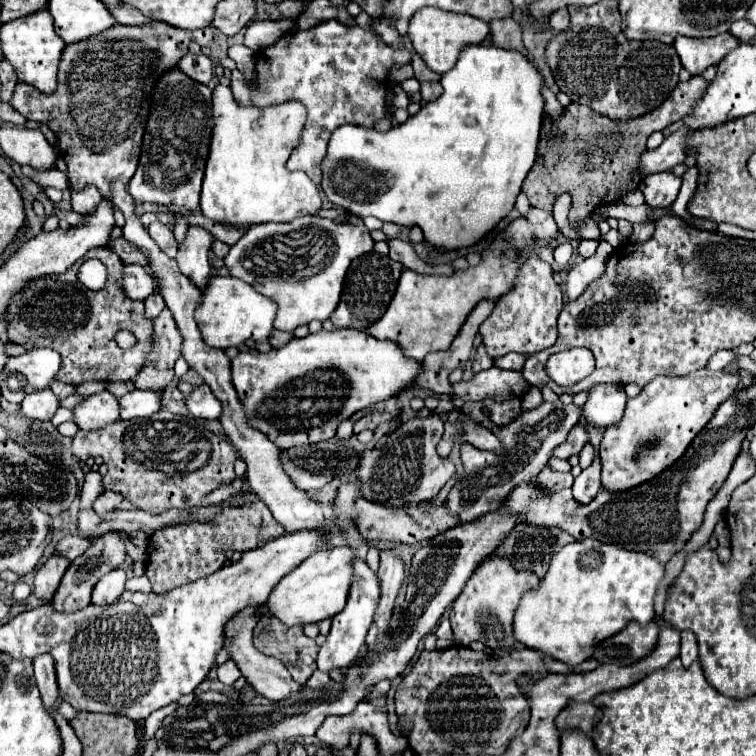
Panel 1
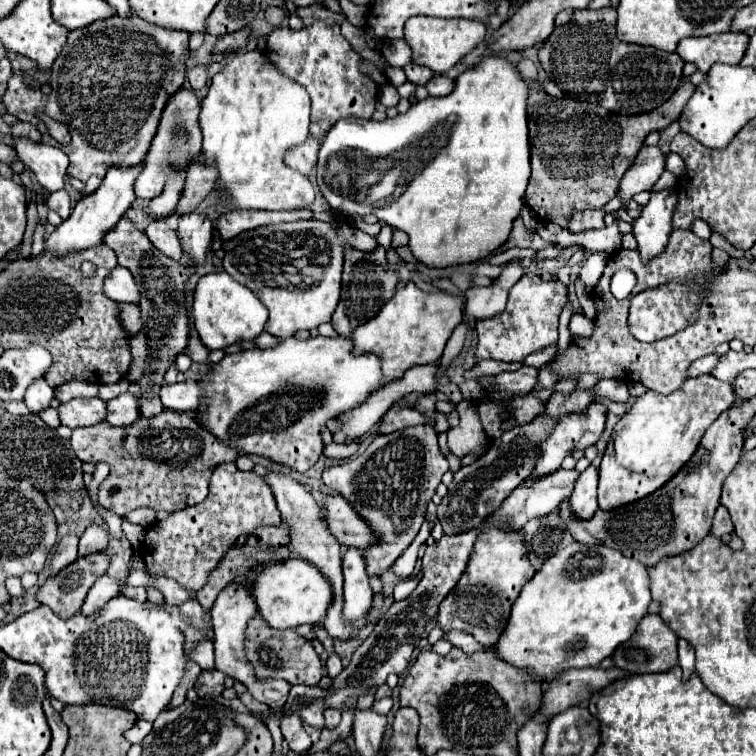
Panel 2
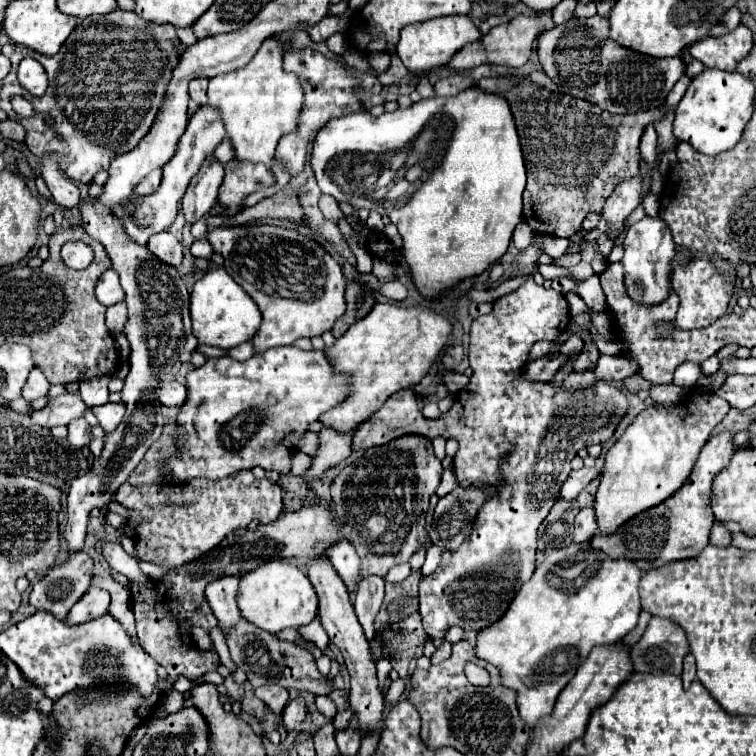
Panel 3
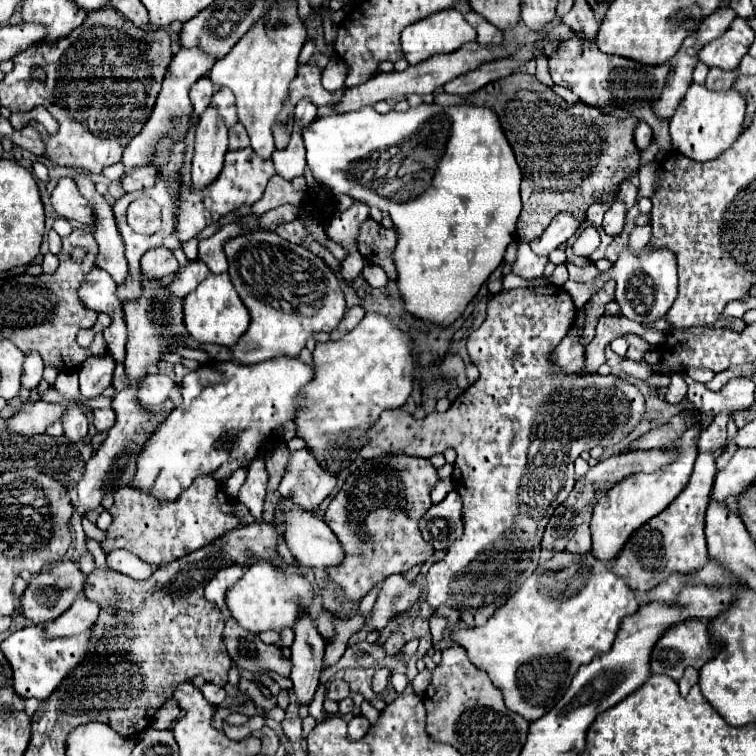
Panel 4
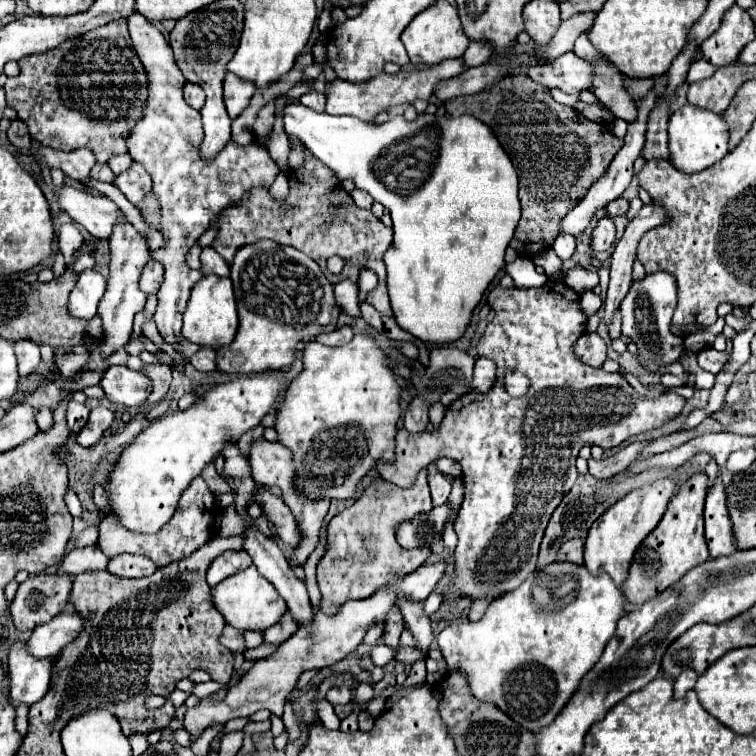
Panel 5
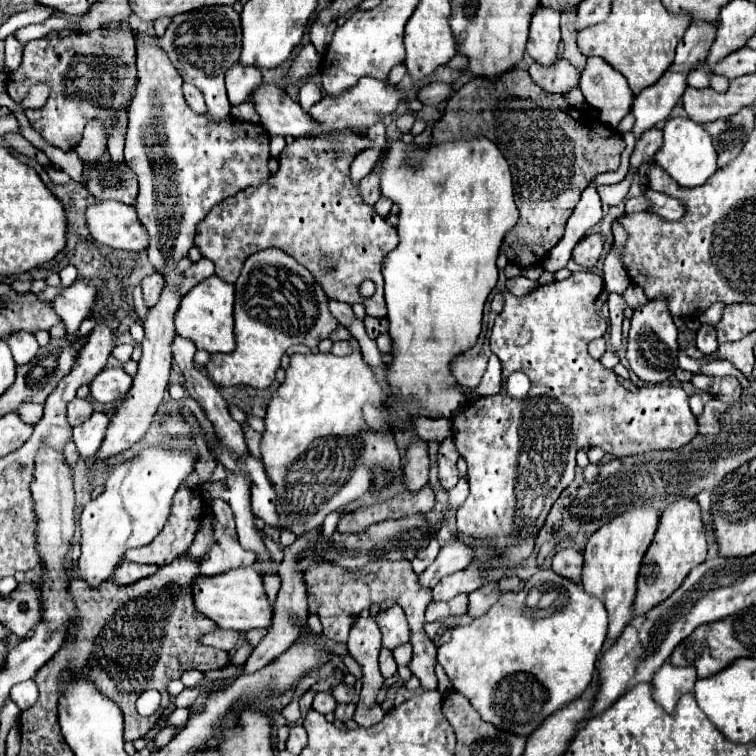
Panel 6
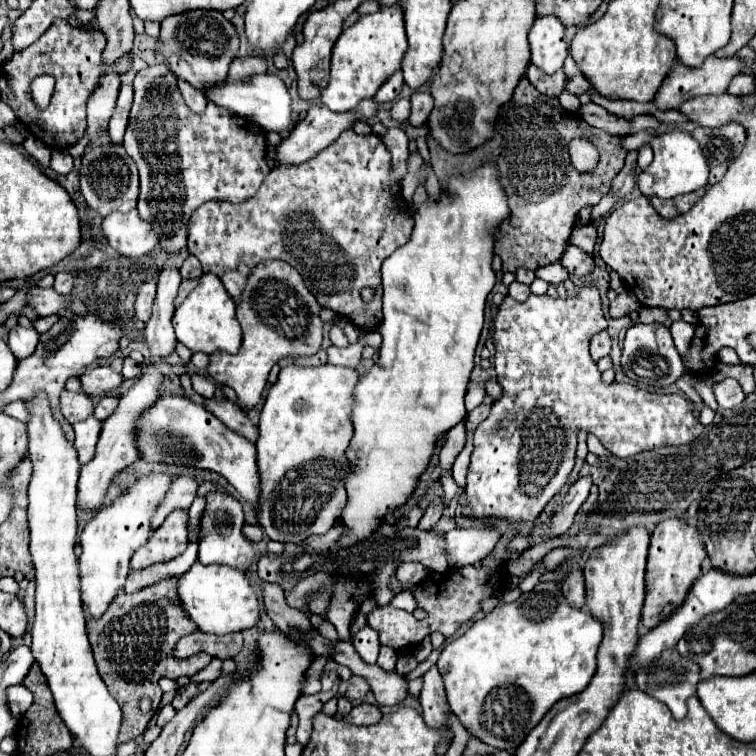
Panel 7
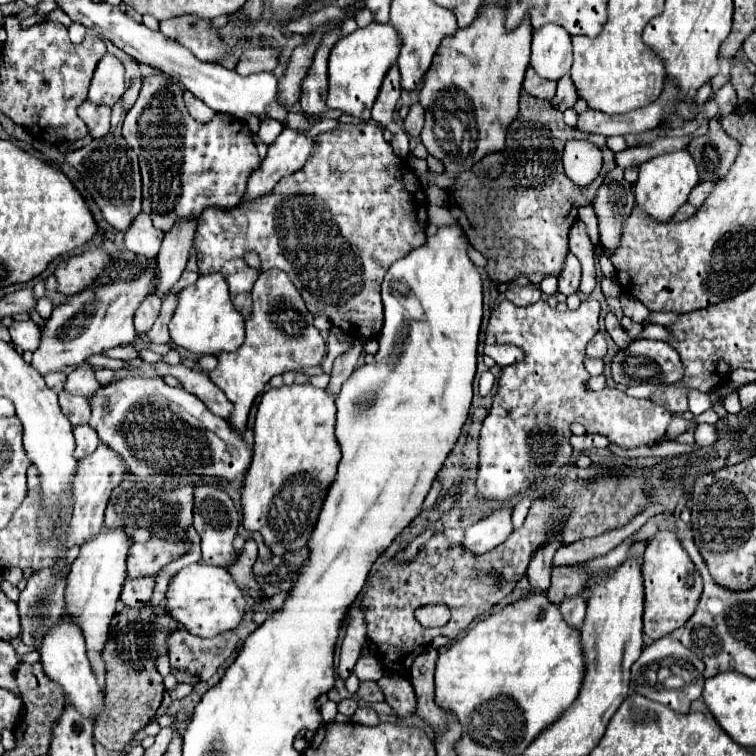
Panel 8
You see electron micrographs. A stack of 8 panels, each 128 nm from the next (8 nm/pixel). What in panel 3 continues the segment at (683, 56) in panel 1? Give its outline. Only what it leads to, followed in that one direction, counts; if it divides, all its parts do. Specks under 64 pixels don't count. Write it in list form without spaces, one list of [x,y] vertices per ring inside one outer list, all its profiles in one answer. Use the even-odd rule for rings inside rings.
[[[740,24],[740,28],[718,38],[704,38],[690,46],[692,58],[700,60],[706,68],[720,68],[734,72],[736,64],[754,48],[754,34],[750,28]]]

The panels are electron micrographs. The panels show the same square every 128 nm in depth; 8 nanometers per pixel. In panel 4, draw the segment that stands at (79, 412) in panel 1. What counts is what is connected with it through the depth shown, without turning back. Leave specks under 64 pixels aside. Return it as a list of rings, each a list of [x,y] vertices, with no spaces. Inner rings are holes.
[[[48,402],[28,404],[20,412],[16,412],[12,418],[6,420],[6,430],[12,434],[26,436],[26,438],[42,434],[48,424],[62,418],[64,410],[66,410],[64,406],[48,404]]]

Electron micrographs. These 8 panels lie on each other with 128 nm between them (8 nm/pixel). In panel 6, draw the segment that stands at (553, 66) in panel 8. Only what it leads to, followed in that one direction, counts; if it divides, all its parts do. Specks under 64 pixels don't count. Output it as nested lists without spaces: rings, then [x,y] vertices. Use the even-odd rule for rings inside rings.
[[[540,6],[532,16],[530,38],[526,52],[534,62],[542,66],[552,66],[560,50],[560,12]]]

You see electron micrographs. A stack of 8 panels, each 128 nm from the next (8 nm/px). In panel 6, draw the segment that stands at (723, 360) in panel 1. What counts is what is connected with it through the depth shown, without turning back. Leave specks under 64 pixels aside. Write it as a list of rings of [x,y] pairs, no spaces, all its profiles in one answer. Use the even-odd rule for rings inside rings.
[[[574,272],[568,280],[538,286],[520,298],[504,290],[504,310],[494,322],[490,348],[502,364],[502,382],[506,384],[512,372],[522,370],[530,378],[530,390],[524,398],[512,398],[506,386],[502,386],[502,392],[496,396],[468,400],[452,418],[454,442],[468,464],[470,476],[470,494],[456,514],[458,532],[494,544],[494,552],[502,556],[504,566],[516,566],[532,554],[534,540],[552,504],[574,480],[576,452],[580,448],[586,444],[600,446],[604,452],[622,458],[650,450],[678,450],[698,432],[698,422],[688,406],[688,394],[680,386],[636,386],[588,354],[588,342],[604,336],[608,328],[606,318],[596,308],[602,288],[602,276]],[[418,440],[412,444],[406,452],[406,464],[402,468],[404,472],[404,484],[408,490],[418,492],[428,484],[428,444],[424,440]]]

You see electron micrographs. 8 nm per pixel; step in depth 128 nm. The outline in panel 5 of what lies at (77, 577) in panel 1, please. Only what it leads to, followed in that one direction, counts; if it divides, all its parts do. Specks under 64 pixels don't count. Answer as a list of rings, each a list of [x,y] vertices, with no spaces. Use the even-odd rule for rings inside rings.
[[[38,574],[30,576],[18,586],[14,600],[8,606],[8,614],[20,632],[34,630],[36,626],[50,622],[68,604],[72,590],[72,576]]]

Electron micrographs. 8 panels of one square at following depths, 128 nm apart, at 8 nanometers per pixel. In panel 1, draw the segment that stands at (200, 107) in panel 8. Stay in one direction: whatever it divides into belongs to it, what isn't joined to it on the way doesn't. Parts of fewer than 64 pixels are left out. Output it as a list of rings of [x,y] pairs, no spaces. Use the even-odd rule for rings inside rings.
[[[186,54],[178,68],[186,74],[192,76],[192,80],[200,82],[200,84],[208,84],[214,76],[214,68],[212,68],[212,60],[204,54]]]

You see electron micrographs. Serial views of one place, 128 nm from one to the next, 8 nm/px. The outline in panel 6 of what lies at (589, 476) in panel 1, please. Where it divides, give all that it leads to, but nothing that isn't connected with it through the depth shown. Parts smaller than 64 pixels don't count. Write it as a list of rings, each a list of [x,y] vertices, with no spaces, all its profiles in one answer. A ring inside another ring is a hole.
[[[562,548],[552,560],[552,570],[572,582],[580,582],[582,576],[582,554],[574,548]]]

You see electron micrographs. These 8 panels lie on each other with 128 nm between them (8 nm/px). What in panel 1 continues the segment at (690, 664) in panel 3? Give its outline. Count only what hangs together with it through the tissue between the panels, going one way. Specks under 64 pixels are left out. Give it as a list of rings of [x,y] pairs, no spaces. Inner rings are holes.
[[[686,630],[680,634],[680,640],[682,640],[682,646],[680,646],[680,660],[684,664],[684,668],[688,668],[692,662],[698,660],[698,642],[696,642],[696,636]]]

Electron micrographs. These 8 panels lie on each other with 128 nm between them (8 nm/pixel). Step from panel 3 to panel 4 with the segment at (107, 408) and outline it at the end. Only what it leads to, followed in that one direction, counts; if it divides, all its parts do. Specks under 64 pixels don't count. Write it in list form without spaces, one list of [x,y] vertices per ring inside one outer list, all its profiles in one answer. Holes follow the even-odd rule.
[[[102,408],[102,410],[94,410],[92,412],[92,424],[96,428],[96,432],[102,432],[102,430],[108,430],[112,428],[112,424],[116,422],[116,414],[112,408]]]

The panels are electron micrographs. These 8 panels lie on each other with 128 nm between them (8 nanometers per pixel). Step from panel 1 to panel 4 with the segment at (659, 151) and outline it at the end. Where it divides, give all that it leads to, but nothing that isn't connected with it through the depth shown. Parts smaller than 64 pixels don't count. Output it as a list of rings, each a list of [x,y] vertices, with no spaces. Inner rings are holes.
[[[614,200],[612,208],[604,216],[602,228],[608,236],[618,236],[622,232],[622,228],[624,228],[624,204],[622,202]]]

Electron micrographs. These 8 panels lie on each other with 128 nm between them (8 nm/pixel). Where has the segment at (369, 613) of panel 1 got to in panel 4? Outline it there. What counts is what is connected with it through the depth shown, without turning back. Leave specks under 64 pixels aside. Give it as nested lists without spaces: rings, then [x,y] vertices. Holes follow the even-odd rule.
[[[298,506],[284,512],[284,540],[292,556],[310,568],[326,570],[344,560],[342,546],[326,522]]]

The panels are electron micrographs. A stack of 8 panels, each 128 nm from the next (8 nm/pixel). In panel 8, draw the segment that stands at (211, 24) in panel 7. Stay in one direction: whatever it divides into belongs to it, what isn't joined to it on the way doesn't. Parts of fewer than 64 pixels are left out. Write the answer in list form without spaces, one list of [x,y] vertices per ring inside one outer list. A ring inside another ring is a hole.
[[[176,16],[162,20],[160,32],[184,44],[202,62],[216,62],[216,58],[224,54],[218,32],[212,32],[210,22],[198,16]]]

